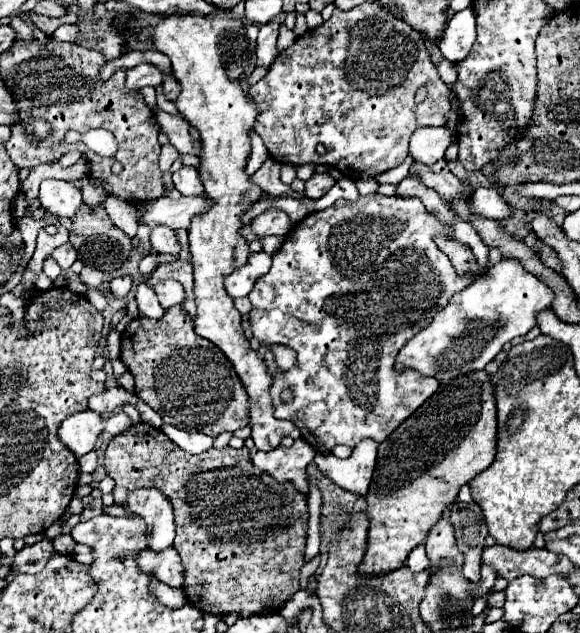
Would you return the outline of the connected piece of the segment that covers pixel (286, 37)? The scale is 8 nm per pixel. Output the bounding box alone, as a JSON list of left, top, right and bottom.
[278,24,296,50]

